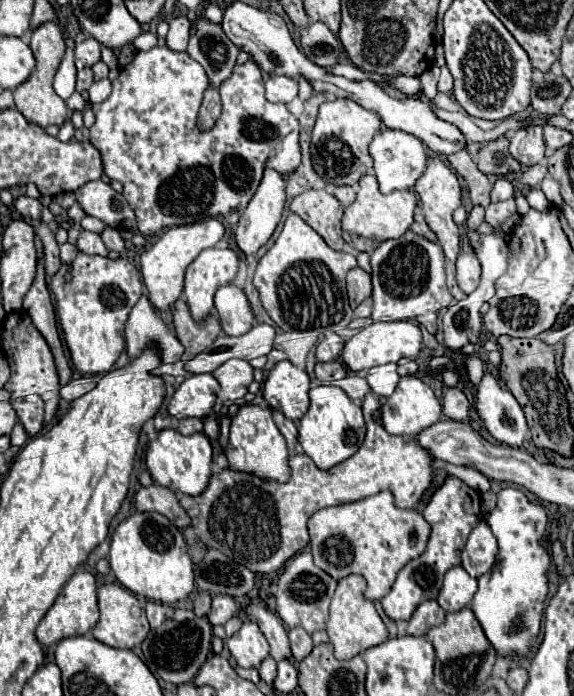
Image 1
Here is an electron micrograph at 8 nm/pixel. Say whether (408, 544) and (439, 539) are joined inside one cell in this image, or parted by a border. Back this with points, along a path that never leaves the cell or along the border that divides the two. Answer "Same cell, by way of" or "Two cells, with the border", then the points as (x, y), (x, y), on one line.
Two cells, with the border (381, 600), (392, 590), (396, 577), (402, 570), (402, 567), (406, 563), (420, 557), (426, 550), (431, 527), (421, 513)

